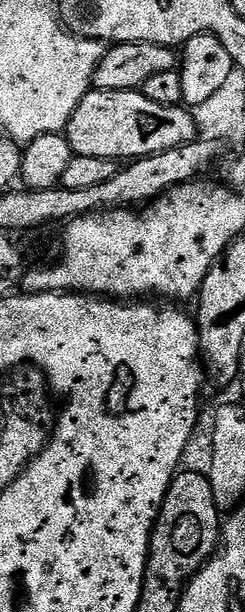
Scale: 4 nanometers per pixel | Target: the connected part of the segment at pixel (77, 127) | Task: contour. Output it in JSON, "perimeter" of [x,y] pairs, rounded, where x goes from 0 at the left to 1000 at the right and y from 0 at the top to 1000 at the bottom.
{"perimeter":[[[367,147],[318,167],[318,180],[286,193],[269,211],[269,221],[298,250],[351,258],[449,258],[478,265],[535,265],[567,261],[576,255],[645,252],[661,245],[694,245],[710,239],[743,239],[804,227],[788,185],[763,175],[645,173],[645,167],[612,167],[612,160],[588,157],[584,149],[543,147],[535,150],[416,150]]]}

